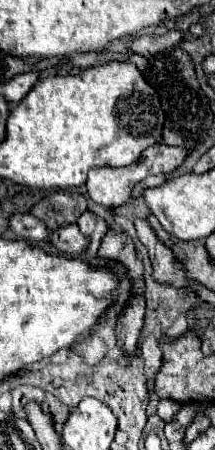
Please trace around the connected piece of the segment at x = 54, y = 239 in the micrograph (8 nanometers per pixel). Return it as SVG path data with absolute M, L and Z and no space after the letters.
M64 224L62 228L56 228L54 232L50 232L48 242L66 256L76 256L84 252L88 246L88 238L80 234L76 224Z

